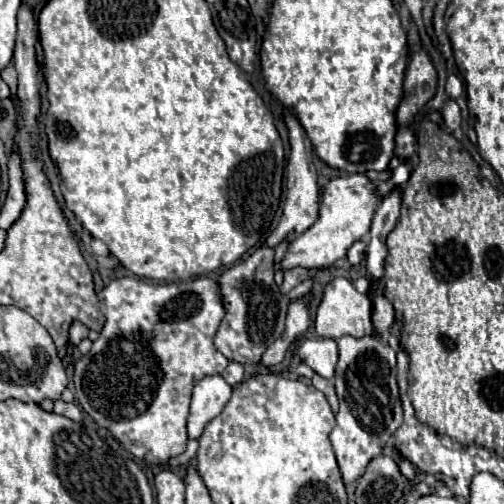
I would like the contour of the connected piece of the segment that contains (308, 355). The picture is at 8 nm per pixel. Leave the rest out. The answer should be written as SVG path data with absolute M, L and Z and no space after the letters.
M329 338L303 340L299 346L299 358L323 378L333 378L337 364L337 344Z

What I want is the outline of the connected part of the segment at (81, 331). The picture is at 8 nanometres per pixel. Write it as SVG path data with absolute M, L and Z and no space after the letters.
M75 320L75 322L71 324L71 328L69 328L69 342L71 342L73 346L77 346L87 334L89 334L89 328L87 328L83 322Z

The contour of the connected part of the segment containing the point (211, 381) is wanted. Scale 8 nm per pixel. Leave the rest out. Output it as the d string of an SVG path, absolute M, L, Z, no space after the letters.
M219 374L207 376L205 380L197 382L191 398L189 418L187 418L189 438L195 440L201 438L205 426L223 412L229 396L231 396L231 386Z

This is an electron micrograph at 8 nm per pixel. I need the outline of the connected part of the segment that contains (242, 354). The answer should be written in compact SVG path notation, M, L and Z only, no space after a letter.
M257 248L247 260L227 268L219 278L219 294L225 316L215 334L215 348L239 364L257 364L265 352L285 330L289 302L273 280L273 250Z

